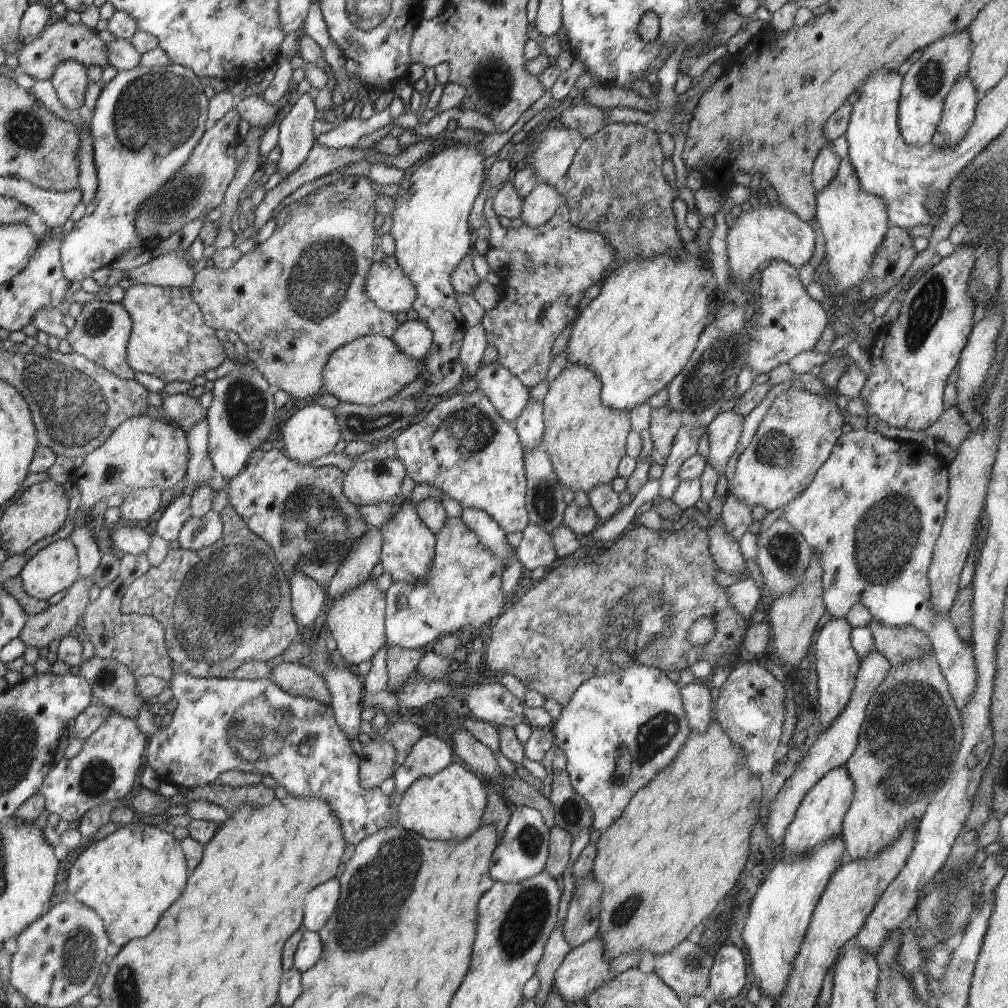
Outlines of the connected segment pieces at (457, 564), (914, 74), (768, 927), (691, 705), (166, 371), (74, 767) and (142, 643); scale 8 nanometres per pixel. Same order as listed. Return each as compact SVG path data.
M446 517L444 526L435 535L433 563L427 572L428 580L423 583L394 581L385 592L385 635L387 644L407 649L429 648L442 635L459 634L464 626L478 628L494 621L505 611L505 594L502 592L502 572L505 563L496 558L480 542L461 517Z
M967 29L943 36L924 49L922 56L903 75L898 107L898 122L902 138L913 147L931 142L940 119L946 95L961 77L969 71L972 44Z
M841 834L818 845L810 853L790 861L778 858L772 872L766 876L754 896L745 921L742 938L750 955L750 966L754 980L776 1006L787 987L793 962L800 950L812 913L824 892L832 873L846 860L845 844Z
M694 682L684 685L680 690L689 727L703 733L711 720L711 690L702 683Z
M133 282L126 283L124 299L121 304L124 308L126 308L126 312L130 314L130 319L132 320L132 332L130 334L128 344L128 362L136 372L146 372L146 374L152 374L152 376L156 376L156 378L163 380L165 384L169 382L190 382L193 378L196 378L196 376L204 375L206 370L214 370L221 362L224 362L224 360L227 359L223 343L218 340L215 331L204 324L202 312L200 312L200 308L194 304L194 300L192 300L191 293L188 288L158 287L157 285L144 285Z
M113 714L86 740L83 749L71 759L62 758L46 774L39 794L45 798L45 809L62 820L81 820L85 812L104 803L118 804L133 790L142 771L147 737L134 719Z
M125 553L116 580L103 588L98 598L86 607L82 628L94 646L94 656L118 661L129 668L136 679L152 675L170 682L174 673L173 662L165 645L164 627L153 616L127 615L121 609L127 588L150 567L146 554Z

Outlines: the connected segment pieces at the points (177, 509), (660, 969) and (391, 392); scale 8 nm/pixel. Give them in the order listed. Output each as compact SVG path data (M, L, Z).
M184 493L175 497L165 508L151 531L169 543L178 538L182 525L191 517L191 496Z
M684 939L669 953L654 956L654 972L662 979L662 982L671 988L680 998L692 995L702 995L709 986L713 958L708 955L706 949Z
M362 336L330 354L323 370L323 391L345 403L372 406L395 398L400 390L412 384L421 375L422 363L406 356L390 338Z

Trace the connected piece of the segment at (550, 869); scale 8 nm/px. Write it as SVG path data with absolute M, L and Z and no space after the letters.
M559 826L549 829L549 853L544 867L551 877L561 880L564 870L570 862L570 846L573 836Z

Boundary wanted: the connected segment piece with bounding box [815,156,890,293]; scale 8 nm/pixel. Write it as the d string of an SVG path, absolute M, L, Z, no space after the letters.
M848 156L839 161L839 169L820 192L815 194L815 220L820 224L825 238L827 269L833 276L835 293L846 293L865 278L877 248L890 227L886 205L882 199L862 190L854 167Z

